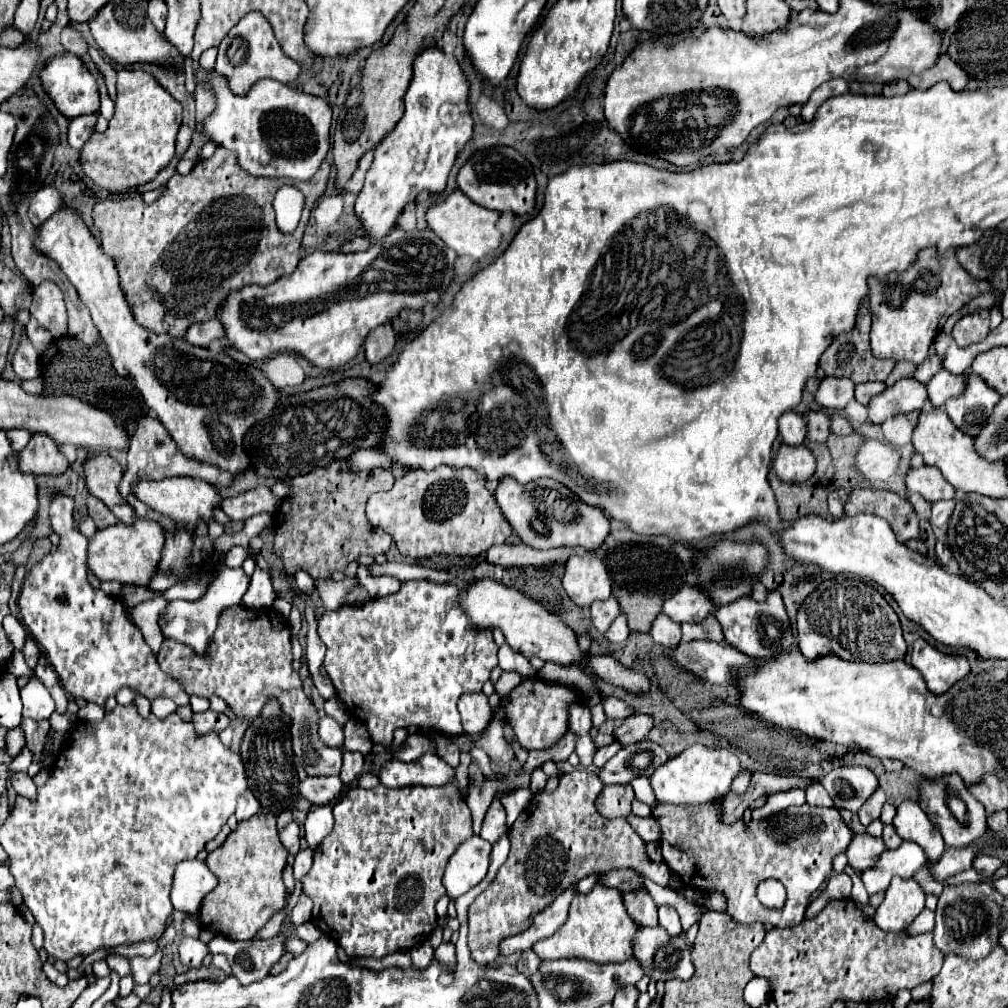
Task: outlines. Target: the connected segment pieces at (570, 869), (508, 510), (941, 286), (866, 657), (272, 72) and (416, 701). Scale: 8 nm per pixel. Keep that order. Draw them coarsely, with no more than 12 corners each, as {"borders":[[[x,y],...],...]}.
{"borders":[[[593,771],[563,773],[509,829],[469,907],[479,965],[579,879],[639,869],[667,885],[627,819],[595,809]],[[501,479],[525,545],[595,551],[609,519],[563,483]],[[955,251],[869,277],[873,355],[923,363],[947,317],[997,293]],[[835,575],[797,609],[805,659],[903,659],[897,613]],[[251,11],[221,41],[215,71],[235,95],[295,81],[269,21]],[[459,589],[319,619],[323,667],[373,743],[463,733],[497,665]]]}

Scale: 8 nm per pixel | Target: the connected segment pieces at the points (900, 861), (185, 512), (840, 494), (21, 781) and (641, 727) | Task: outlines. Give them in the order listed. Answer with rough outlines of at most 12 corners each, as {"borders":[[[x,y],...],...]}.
{"borders":[[[917,843],[883,851],[861,873],[869,895],[885,891],[895,875],[909,879],[925,865]],[[193,477],[131,487],[151,509],[195,531],[221,497]],[[847,489],[829,493],[829,513],[833,517],[843,515],[847,501]],[[13,773],[11,785],[19,795],[33,799],[37,787],[27,773]],[[625,719],[613,731],[617,743],[631,745],[647,739],[653,719]]]}

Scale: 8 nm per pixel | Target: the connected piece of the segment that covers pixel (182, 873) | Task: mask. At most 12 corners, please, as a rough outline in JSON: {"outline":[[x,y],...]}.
{"outline":[[201,859],[181,861],[171,903],[195,913],[217,887],[217,875]]}

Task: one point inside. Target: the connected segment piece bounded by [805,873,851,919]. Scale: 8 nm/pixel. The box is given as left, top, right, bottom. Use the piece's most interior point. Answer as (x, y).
(839, 885)

